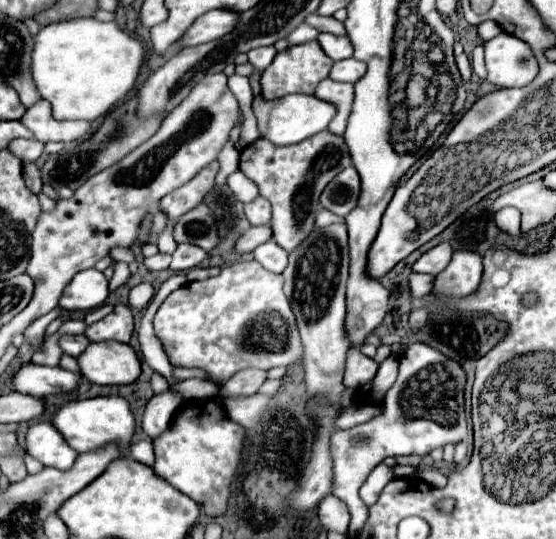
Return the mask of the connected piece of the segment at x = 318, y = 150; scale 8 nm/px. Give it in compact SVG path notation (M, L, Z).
M320 131L318 135L286 147L276 147L268 139L256 139L240 151L240 171L252 179L260 195L272 203L272 239L286 251L294 251L314 229L314 219L320 209L320 193L348 165L352 165L348 147L342 135Z

